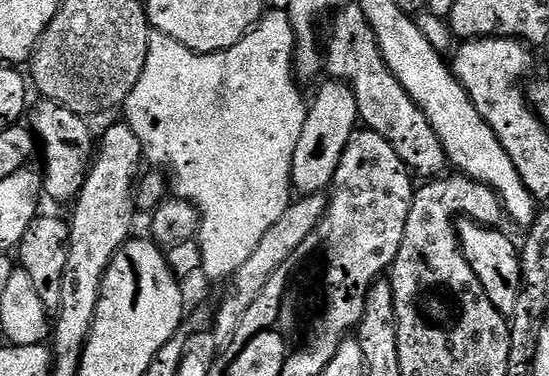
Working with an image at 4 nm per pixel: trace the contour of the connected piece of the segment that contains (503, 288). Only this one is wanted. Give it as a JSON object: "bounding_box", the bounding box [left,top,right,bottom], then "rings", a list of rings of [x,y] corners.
{"bounding_box":[457,219,523,319],"rings":[[[470,219],[460,220],[457,225],[459,246],[469,267],[473,267],[473,275],[477,275],[481,287],[485,287],[489,303],[493,303],[493,307],[497,307],[497,311],[509,319],[513,311],[517,311],[517,299],[523,290],[523,263],[520,246],[514,245],[503,231],[502,228],[483,225]]]}

